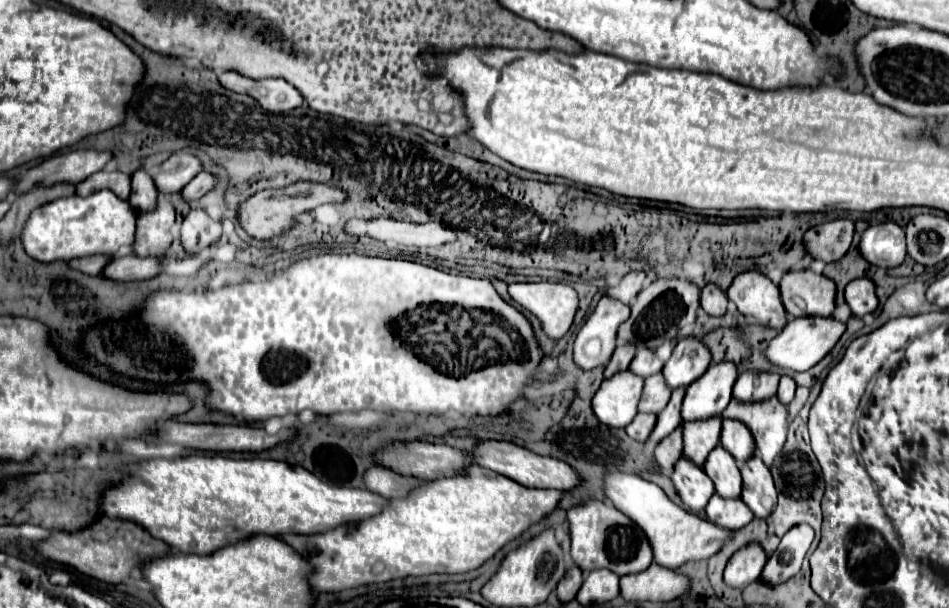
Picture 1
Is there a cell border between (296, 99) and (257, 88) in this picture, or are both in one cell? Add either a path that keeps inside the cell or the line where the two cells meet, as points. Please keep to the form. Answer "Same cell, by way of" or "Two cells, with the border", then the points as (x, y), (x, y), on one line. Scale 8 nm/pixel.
Same cell, by way of (292, 95), (268, 84)

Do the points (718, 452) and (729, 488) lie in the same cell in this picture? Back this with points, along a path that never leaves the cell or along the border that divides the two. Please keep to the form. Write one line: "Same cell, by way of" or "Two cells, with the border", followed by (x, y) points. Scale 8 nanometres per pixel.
Same cell, by way of (722, 463)

